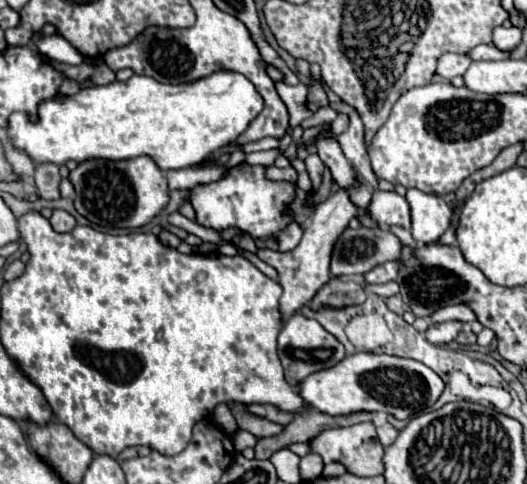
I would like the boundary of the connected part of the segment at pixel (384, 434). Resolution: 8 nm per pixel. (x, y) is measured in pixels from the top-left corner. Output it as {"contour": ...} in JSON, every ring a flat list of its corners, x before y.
{"contour":[[383,424,377,428,377,434,379,434,379,440,383,446,391,446,397,438,397,430,391,426,391,424]]}

